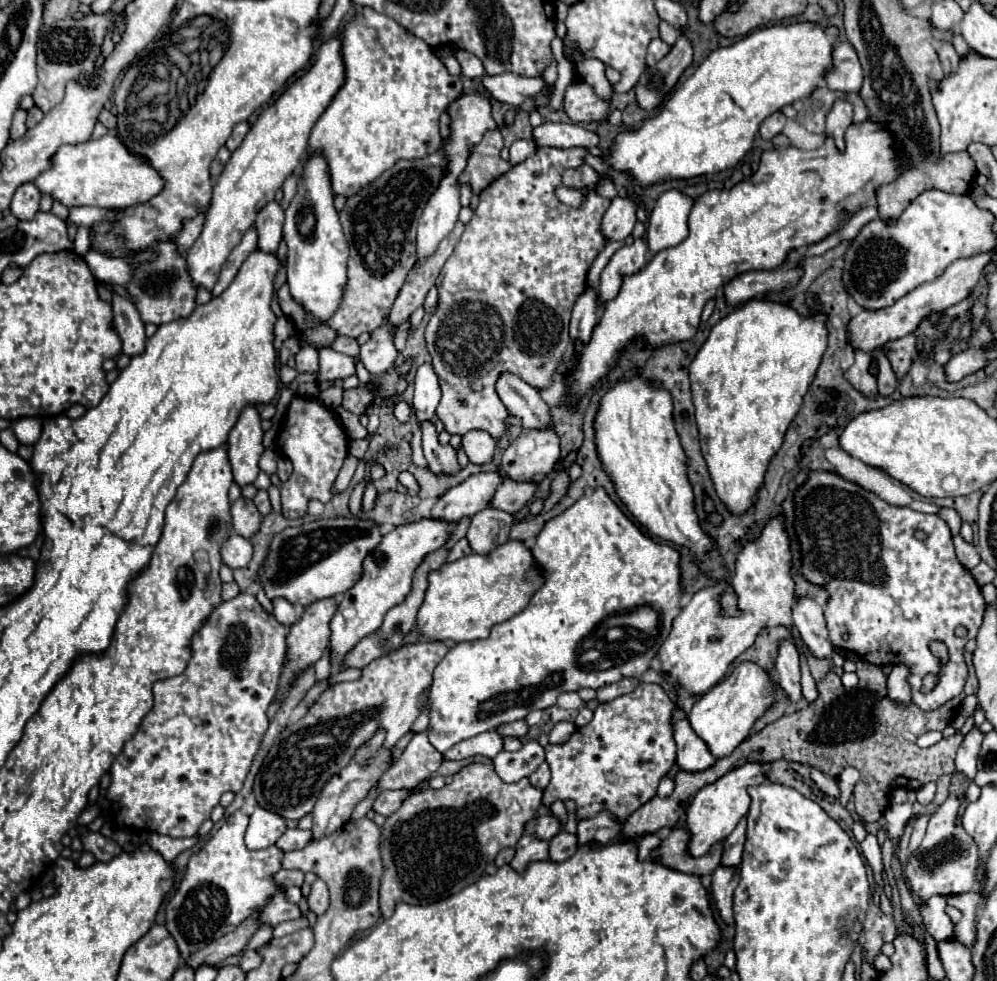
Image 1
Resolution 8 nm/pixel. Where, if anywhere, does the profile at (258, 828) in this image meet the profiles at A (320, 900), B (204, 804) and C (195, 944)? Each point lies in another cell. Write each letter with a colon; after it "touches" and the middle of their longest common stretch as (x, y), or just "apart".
A: apart
B: apart
C: touches (246, 843)

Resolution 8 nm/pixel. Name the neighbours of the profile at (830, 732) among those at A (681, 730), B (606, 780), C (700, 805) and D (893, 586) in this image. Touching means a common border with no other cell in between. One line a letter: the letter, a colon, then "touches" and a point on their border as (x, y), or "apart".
A: touches (698, 770)
B: touches (639, 806)
C: touches (719, 778)
D: touches (926, 710)

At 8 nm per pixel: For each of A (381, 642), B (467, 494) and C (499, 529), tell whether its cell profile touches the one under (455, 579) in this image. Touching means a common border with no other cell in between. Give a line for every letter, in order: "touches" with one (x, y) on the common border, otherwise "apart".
A: touches (424, 593)
B: apart
C: touches (491, 550)

